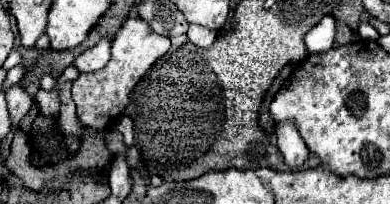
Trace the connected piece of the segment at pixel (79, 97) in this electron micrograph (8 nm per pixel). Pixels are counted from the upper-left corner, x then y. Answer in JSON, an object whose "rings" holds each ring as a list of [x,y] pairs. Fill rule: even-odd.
{"rings":[[[125,19],[111,41],[111,61],[101,71],[81,73],[81,77],[73,83],[73,101],[77,105],[79,121],[95,129],[111,127],[113,119],[121,115],[121,111],[129,103],[129,93],[133,91],[137,81],[149,71],[149,67],[159,57],[163,57],[169,51],[169,47],[169,37],[153,33],[143,19]]]}

